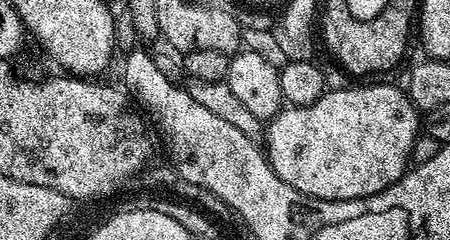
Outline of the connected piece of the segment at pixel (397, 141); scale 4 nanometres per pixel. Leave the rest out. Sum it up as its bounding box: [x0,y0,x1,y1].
[267,82,419,200]

